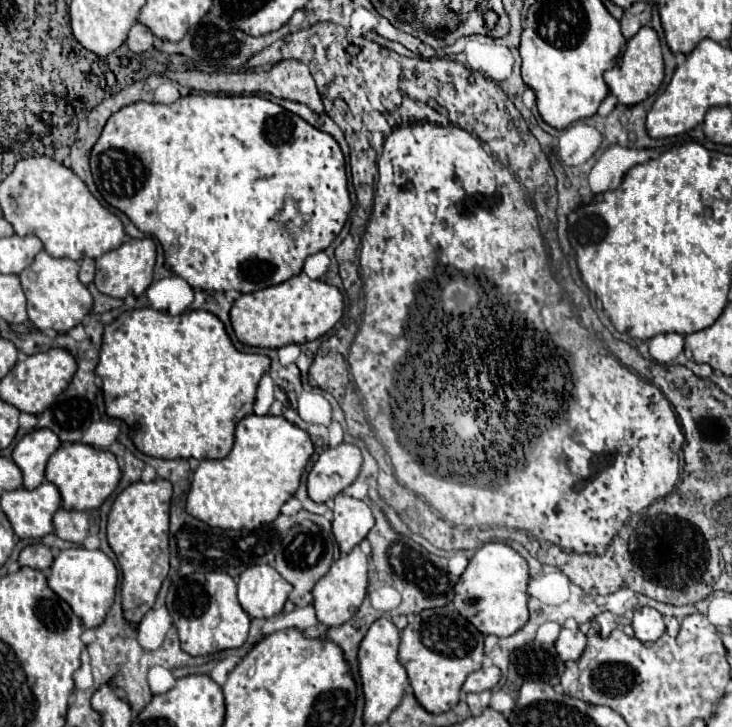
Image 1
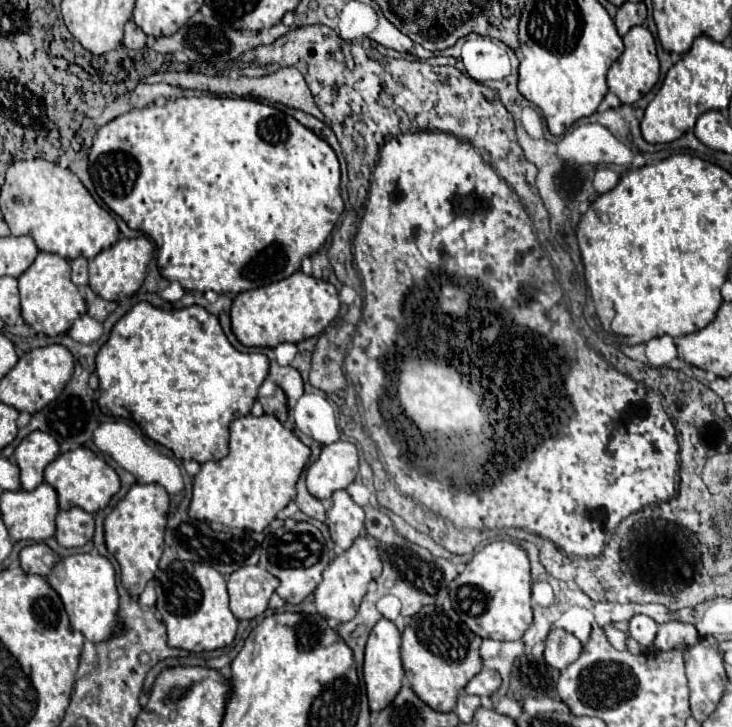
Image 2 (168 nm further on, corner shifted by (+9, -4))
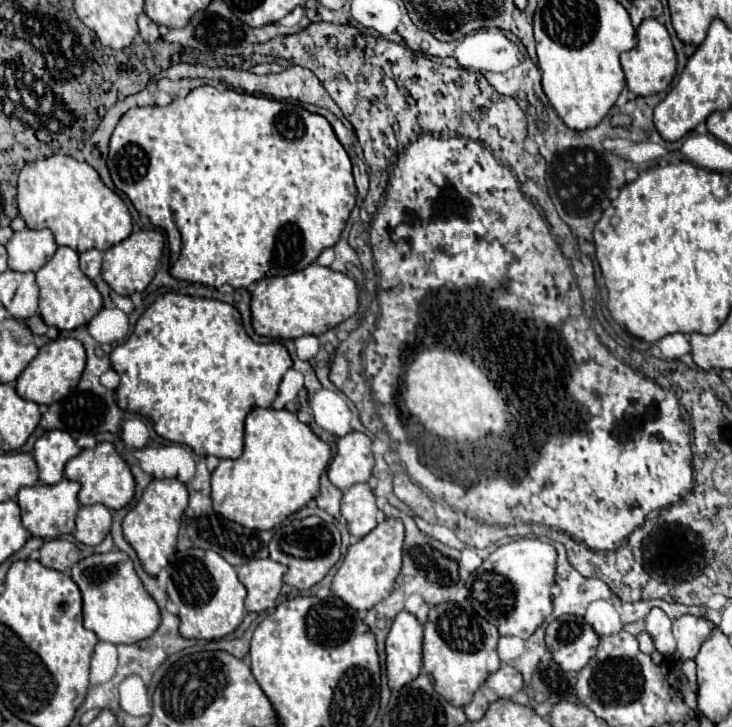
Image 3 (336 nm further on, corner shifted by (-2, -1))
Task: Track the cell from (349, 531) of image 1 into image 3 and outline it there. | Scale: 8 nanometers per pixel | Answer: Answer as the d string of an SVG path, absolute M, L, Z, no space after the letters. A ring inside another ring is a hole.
M353 484L343 492L341 516L347 520L349 532L357 538L363 538L377 526L377 504L369 484Z

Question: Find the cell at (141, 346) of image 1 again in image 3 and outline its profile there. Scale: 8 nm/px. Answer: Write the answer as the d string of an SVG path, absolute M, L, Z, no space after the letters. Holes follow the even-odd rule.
M167 292L165 296L159 296L145 312L143 316L137 320L135 328L133 328L133 334L119 346L113 348L111 352L111 366L113 370L121 376L121 384L117 388L117 398L119 398L119 408L121 410L127 410L127 412L137 412L145 418L149 418L153 422L153 428L155 432L163 438L163 440L169 440L169 442L179 442L179 444L185 444L189 448L193 448L193 452L197 456L217 456L217 458L239 458L241 452L243 452L243 424L245 424L245 416L247 412L251 412L253 408L269 408L271 402L275 400L277 396L277 390L279 390L279 384L283 380L283 374L293 366L293 360L287 352L287 348L281 344L281 342L267 342L267 344L261 344L261 342L253 342L243 324L241 324L241 314L235 306L227 304L227 302L221 302L221 300L211 300L211 298L193 298L193 296L185 296L185 294L177 294L177 292Z

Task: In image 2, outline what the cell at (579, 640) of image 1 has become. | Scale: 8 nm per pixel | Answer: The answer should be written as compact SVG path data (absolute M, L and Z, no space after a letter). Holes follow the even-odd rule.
M552 629L546 637L546 663L554 669L564 669L570 663L574 663L578 659L582 651L582 643L572 635L566 633L564 629Z

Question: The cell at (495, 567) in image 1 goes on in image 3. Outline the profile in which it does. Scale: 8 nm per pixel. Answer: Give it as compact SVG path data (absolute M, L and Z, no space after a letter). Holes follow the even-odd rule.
M519 538L499 546L477 568L471 580L469 602L487 622L495 624L501 636L529 638L553 612L551 588L555 584L557 550L539 538Z

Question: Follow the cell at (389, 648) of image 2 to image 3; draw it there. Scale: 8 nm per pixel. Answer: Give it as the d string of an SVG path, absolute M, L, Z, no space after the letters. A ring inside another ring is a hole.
M399 612L387 636L387 676L393 690L415 680L421 670L423 628L415 614Z

